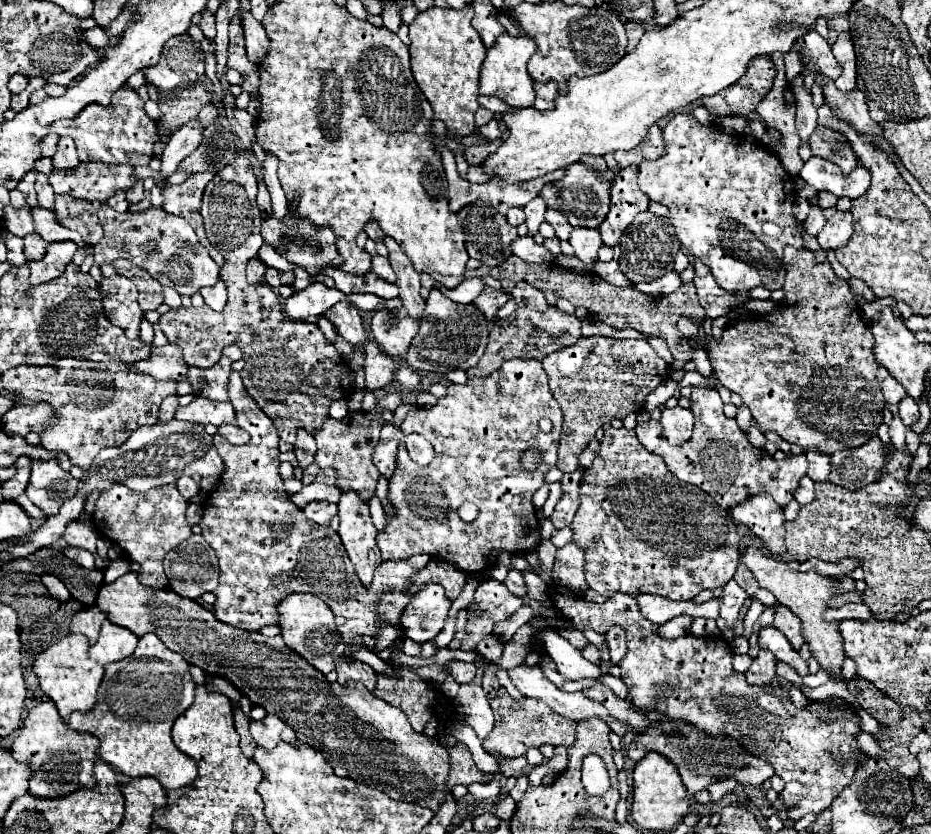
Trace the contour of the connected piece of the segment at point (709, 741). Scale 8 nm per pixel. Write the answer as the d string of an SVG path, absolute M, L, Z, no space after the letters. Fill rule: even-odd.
M681 721L681 727L689 731L691 735L685 735L685 739L667 739L667 735L661 735L661 731L647 731L645 737L635 737L633 743L627 749L627 757L631 761L641 761L649 751L659 751L663 753L675 767L679 769L679 775L691 795L695 795L701 789L707 789L715 781L725 781L733 777L737 783L743 785L761 785L763 781L771 779L775 775L773 767L769 763L763 763L763 759L755 759L755 755L749 755L747 751L741 751L733 739L719 735L719 737L707 737L705 733L697 731L691 723Z

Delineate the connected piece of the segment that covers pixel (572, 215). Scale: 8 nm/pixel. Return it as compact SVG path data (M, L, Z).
M575 163L573 167L567 169L565 179L561 179L557 183L549 183L549 187L545 187L545 191L541 191L541 197L545 199L549 209L561 211L573 227L597 229L605 221L609 207L611 207L609 187L611 187L613 175L615 175L613 171L597 173L593 167L587 167L583 163Z

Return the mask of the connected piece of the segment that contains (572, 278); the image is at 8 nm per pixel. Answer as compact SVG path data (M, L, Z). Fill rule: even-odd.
M509 257L505 263L497 265L497 267L483 267L487 271L487 275L495 277L497 281L501 281L503 289L509 293L519 281L529 281L531 285L535 285L545 295L548 303L555 305L555 301L559 297L569 299L575 307L581 305L589 311L589 315L595 321L607 323L613 329L635 329L643 335L649 337L661 337L667 341L669 351L673 355L673 359L679 361L691 361L693 359L693 351L691 351L691 341L685 339L679 329L677 329L677 321L679 317L687 317L687 319L695 319L699 323L703 323L705 319L705 309L699 305L697 293L695 293L695 285L693 283L681 283L681 287L671 293L671 295L663 295L663 297L651 297L641 293L635 285L627 285L627 287L615 287L611 283L607 283L605 279L601 279L597 275L597 283L591 283L589 279L585 279L585 275L569 273L563 267L557 267L555 263L547 265L531 265L525 263L519 257Z

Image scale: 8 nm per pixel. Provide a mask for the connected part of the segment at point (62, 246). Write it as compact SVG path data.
M73 241L49 243L45 257L41 261L29 263L31 285L41 285L41 283L49 283L49 281L57 279L65 271L65 267L71 263L77 249L79 247Z

